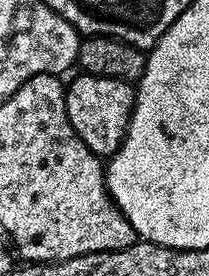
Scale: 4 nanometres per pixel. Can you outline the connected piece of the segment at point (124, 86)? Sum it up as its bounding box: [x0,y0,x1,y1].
[65,74,135,158]

